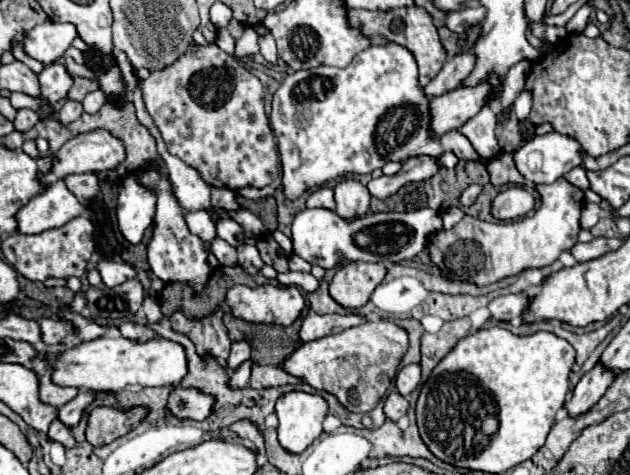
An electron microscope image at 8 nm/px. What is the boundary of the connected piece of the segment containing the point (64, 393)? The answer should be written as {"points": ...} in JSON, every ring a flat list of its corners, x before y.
{"points":[[40,369,40,399,48,405,54,405,54,407,62,407,66,403,70,403,76,395,78,395,78,389,76,387,60,387,52,381,52,371,50,369]]}

